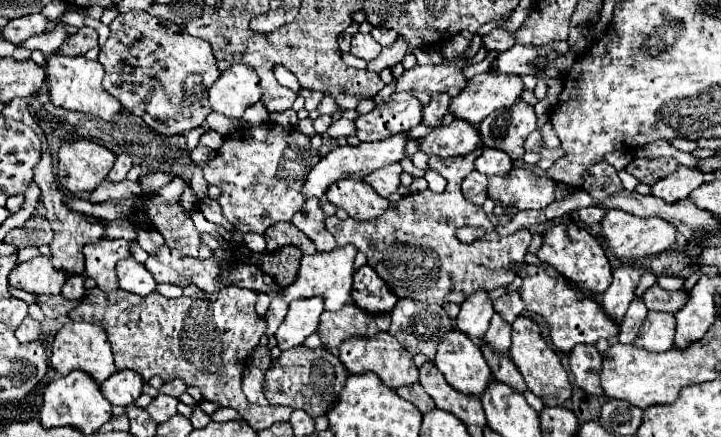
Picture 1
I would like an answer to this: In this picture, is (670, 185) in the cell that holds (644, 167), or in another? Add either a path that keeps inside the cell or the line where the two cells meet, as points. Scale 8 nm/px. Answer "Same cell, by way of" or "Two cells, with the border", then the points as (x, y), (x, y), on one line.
Two cells, with the border (651, 185), (655, 184), (655, 182), (661, 181), (661, 178), (664, 178), (665, 176), (672, 174), (675, 170), (677, 170), (677, 168), (680, 165)

